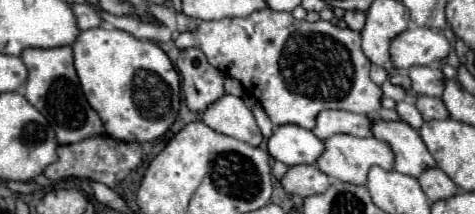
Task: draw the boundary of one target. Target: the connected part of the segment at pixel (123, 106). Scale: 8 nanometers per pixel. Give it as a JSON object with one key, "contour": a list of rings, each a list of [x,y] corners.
{"contour":[[[97,27],[97,29],[81,31],[77,41],[73,43],[73,53],[75,53],[75,69],[81,79],[83,93],[89,105],[99,113],[109,137],[127,143],[155,141],[161,135],[165,135],[167,129],[175,123],[181,105],[181,81],[171,59],[157,43],[135,39],[119,29]]]}

